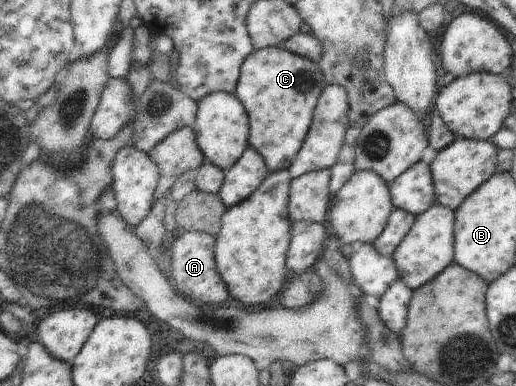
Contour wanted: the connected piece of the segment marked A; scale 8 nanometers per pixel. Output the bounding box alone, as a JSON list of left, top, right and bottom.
[172,232,230,303]

